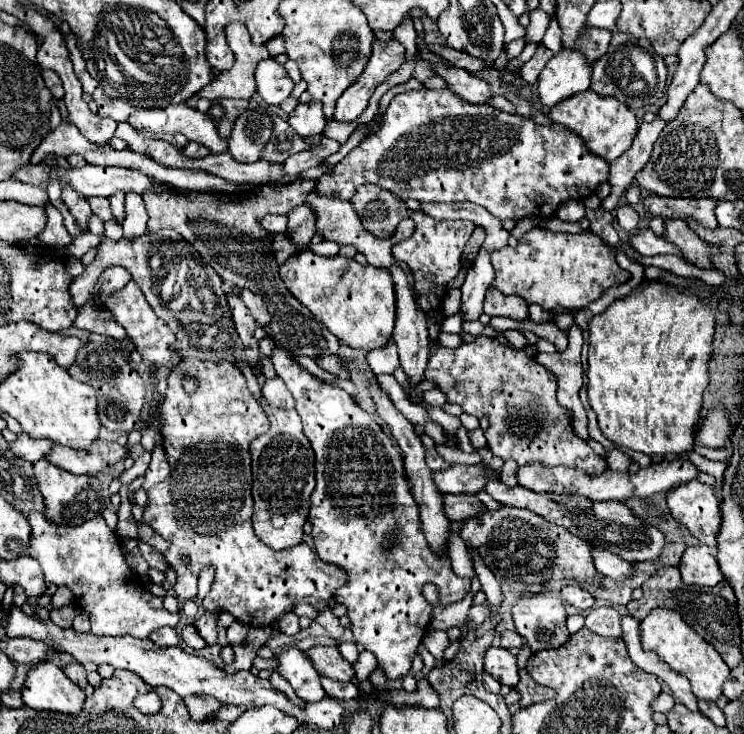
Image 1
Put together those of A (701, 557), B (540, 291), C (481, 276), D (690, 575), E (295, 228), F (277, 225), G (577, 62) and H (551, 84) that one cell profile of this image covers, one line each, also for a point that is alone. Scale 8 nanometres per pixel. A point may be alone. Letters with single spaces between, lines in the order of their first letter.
A D
B
C
E
F
G H

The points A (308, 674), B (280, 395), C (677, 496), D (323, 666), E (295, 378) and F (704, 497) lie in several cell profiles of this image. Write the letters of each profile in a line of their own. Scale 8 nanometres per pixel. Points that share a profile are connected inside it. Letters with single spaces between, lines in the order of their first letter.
A
B
C F
D
E

